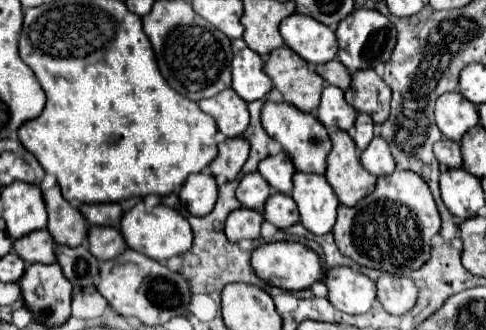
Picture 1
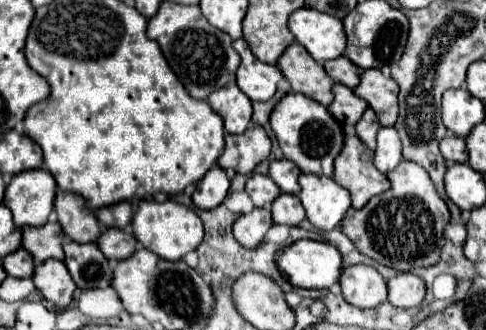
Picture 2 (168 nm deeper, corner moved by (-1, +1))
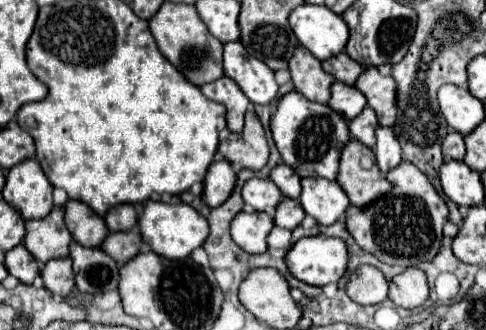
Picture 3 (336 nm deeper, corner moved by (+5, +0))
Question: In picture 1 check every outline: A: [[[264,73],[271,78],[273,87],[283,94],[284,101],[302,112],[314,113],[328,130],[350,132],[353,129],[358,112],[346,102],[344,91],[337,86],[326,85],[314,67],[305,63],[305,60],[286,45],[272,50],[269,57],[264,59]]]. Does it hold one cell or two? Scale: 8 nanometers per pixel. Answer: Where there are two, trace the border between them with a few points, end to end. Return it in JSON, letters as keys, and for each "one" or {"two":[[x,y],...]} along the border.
{"A":{"two":[[326,85],[322,90],[320,101],[314,112]]}}

